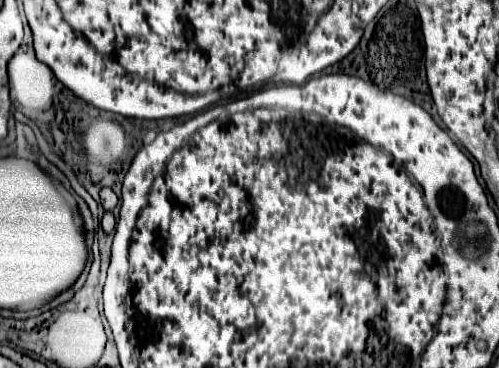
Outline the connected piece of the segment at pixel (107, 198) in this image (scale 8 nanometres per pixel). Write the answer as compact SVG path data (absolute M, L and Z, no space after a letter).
M103 187L101 189L101 203L103 203L103 209L105 211L113 211L115 205L117 205L117 195L113 193L113 189L109 187Z

